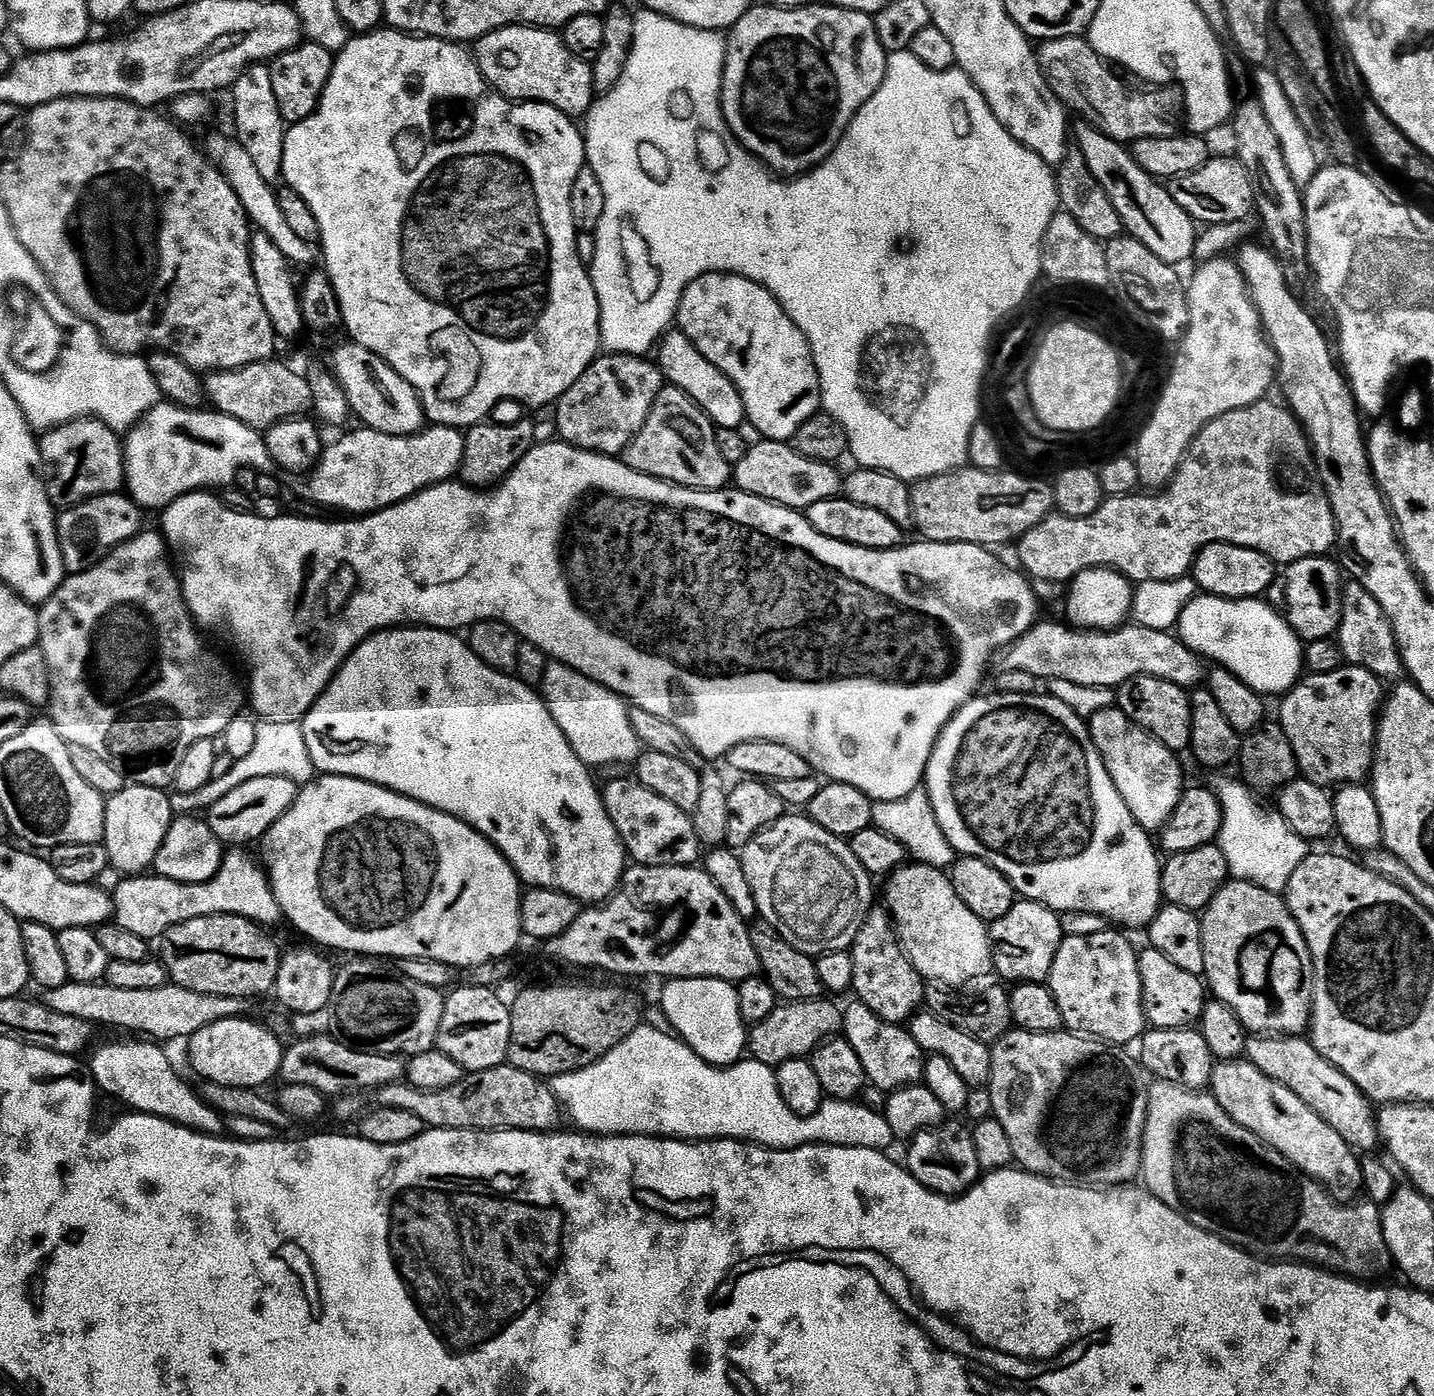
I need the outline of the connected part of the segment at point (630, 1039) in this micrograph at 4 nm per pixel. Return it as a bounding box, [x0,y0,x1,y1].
[550,1026,894,1152]

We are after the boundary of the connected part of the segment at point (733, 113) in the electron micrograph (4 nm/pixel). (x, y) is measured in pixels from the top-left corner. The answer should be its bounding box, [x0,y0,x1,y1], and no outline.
[721,6,889,178]

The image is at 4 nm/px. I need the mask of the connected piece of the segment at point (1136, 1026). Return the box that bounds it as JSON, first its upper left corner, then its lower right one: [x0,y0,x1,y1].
[1046,930,1146,1046]

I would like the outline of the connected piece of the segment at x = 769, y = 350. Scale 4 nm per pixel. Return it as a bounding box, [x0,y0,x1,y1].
[678,272,822,441]

